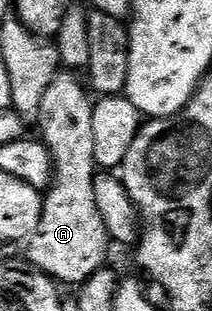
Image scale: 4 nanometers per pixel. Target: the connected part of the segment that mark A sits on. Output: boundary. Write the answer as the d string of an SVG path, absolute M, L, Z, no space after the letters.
M67 69L57 71L50 85L46 85L38 120L39 138L48 147L48 153L52 158L54 185L49 187L43 196L42 217L38 221L38 229L27 240L26 259L35 270L43 271L49 279L60 285L63 283L79 285L86 282L99 267L105 266L107 259L104 258L108 255L108 247L110 248L106 223L102 221L102 213L98 213L98 201L94 201L94 181L98 174L94 157L94 113L92 112L94 99L85 80L81 79L71 75Z

